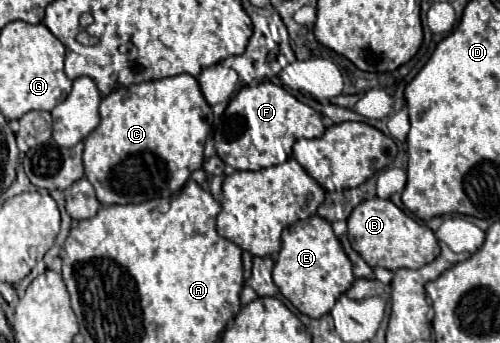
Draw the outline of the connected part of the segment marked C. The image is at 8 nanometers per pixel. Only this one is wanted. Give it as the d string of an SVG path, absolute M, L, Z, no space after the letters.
M183 73L161 81L147 81L115 89L101 101L99 113L101 123L85 139L83 151L85 177L95 187L99 203L125 205L125 203L143 203L157 197L167 199L185 185L185 181L191 177L195 169L201 169L203 147L211 131L213 111L203 99L203 93L195 77Z

